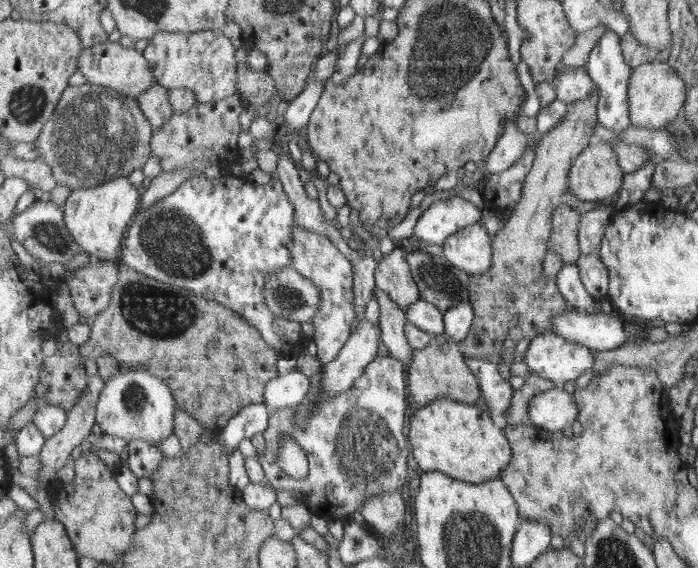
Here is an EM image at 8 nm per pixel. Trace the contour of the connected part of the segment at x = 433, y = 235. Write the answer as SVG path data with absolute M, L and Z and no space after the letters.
M451 197L432 203L417 219L413 235L423 242L442 246L452 234L458 233L468 226L473 226L480 220L481 209L477 208L477 204L462 197Z

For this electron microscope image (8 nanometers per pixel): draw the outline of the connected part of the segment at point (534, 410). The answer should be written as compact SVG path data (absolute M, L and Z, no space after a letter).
M560 386L549 390L538 390L531 400L523 400L531 420L541 429L565 430L579 421L580 411L572 394L564 392Z

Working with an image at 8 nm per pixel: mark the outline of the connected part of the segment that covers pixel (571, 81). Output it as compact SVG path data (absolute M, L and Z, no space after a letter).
M562 66L553 82L557 98L569 104L585 100L595 86L585 66Z

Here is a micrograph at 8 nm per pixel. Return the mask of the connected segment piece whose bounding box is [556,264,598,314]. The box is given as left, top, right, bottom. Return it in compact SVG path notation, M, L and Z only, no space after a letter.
M567 264L561 268L556 277L559 291L566 296L571 305L578 308L580 312L597 314L598 307L595 297L587 291L581 276L581 269L577 264Z

